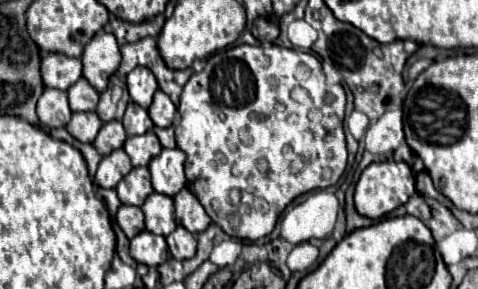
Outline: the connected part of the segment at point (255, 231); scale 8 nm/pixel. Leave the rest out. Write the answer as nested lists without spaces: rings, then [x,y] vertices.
[[[277,44],[225,48],[209,56],[205,68],[187,80],[177,112],[175,140],[177,148],[187,154],[187,188],[211,220],[233,238],[255,242],[269,236],[279,214],[297,196],[333,186],[345,172],[345,90],[341,84],[327,82],[321,62],[309,52],[297,52]]]

